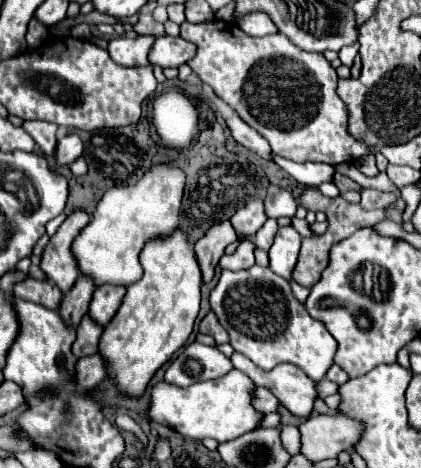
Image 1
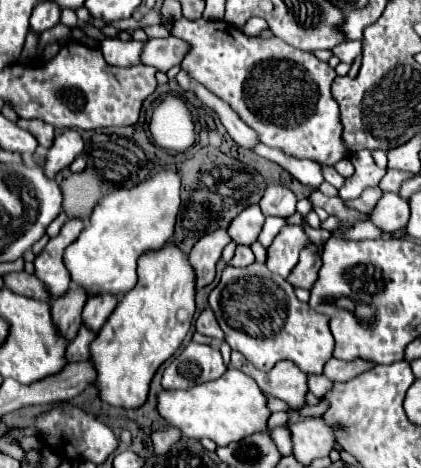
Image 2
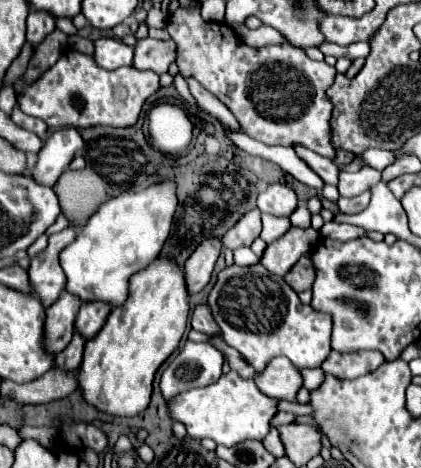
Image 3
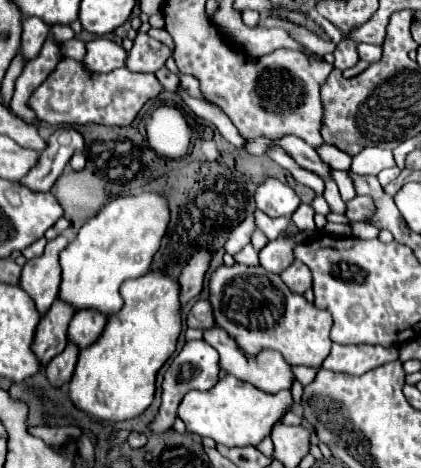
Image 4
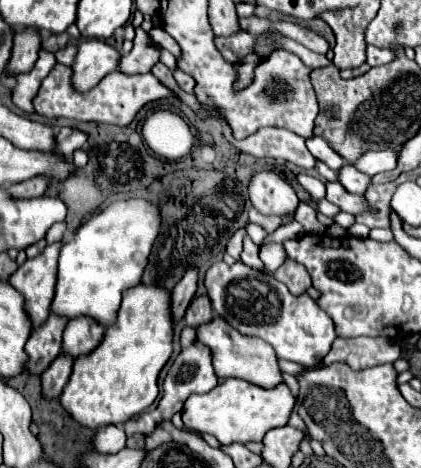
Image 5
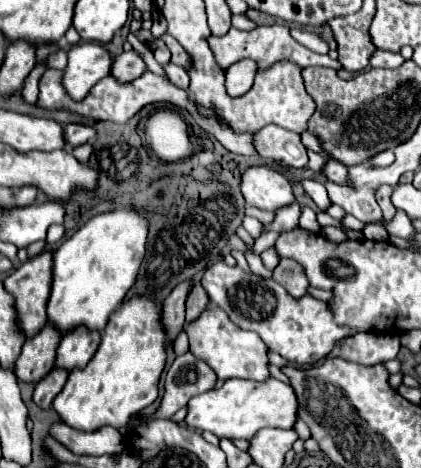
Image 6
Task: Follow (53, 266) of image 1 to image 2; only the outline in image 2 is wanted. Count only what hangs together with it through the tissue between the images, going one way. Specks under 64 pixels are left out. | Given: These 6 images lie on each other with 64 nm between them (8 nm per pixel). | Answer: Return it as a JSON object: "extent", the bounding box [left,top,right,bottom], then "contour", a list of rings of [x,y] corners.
{"extent":[34,218,84,298],"contour":[[[78,218],[68,220],[62,226],[60,234],[50,238],[46,248],[34,260],[34,274],[48,288],[48,292],[52,292],[52,298],[62,296],[70,286],[68,270],[62,264],[62,252],[68,244],[72,244],[76,240],[76,236],[80,234],[82,228],[84,228],[82,220],[78,220]]]}

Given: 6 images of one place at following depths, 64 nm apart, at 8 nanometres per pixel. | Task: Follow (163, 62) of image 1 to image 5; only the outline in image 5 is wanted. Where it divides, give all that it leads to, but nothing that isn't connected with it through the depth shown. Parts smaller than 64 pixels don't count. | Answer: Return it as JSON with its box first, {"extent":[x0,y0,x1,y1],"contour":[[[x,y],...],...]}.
{"extent":[118,27,160,76],"contour":[[[141,27],[135,28],[134,48],[128,54],[122,54],[118,72],[128,76],[146,74],[158,62],[160,48],[150,40],[150,36]]]}

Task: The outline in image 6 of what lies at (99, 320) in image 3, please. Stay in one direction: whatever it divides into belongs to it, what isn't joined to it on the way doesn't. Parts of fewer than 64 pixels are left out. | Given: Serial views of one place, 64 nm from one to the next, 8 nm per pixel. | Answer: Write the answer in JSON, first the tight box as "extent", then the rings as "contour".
{"extent":[54,328,100,372],"contour":[[[76,328],[62,336],[60,346],[56,350],[54,368],[72,372],[74,368],[84,368],[94,356],[100,344],[100,332],[88,332],[86,328]]]}

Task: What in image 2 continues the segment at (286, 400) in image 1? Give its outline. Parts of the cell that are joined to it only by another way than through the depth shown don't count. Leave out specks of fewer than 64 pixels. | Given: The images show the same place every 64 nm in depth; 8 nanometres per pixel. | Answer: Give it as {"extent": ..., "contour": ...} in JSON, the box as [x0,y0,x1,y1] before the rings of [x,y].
{"extent":[232,350,308,410],"contour":[[[232,350],[232,366],[252,376],[264,394],[284,400],[286,404],[290,404],[292,410],[304,406],[304,394],[308,392],[306,374],[300,368],[296,368],[296,364],[280,360],[270,372],[260,372],[252,364],[248,364],[248,360],[240,356],[240,352]]]}

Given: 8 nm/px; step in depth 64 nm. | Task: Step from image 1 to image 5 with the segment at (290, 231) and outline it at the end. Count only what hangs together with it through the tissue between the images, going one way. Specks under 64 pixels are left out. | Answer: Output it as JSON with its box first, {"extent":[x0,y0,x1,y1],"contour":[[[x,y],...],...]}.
{"extent":[260,244,286,272],"contour":[[[266,244],[266,246],[260,248],[260,260],[264,262],[264,266],[266,266],[268,272],[274,272],[286,260],[284,248],[280,244]]]}

